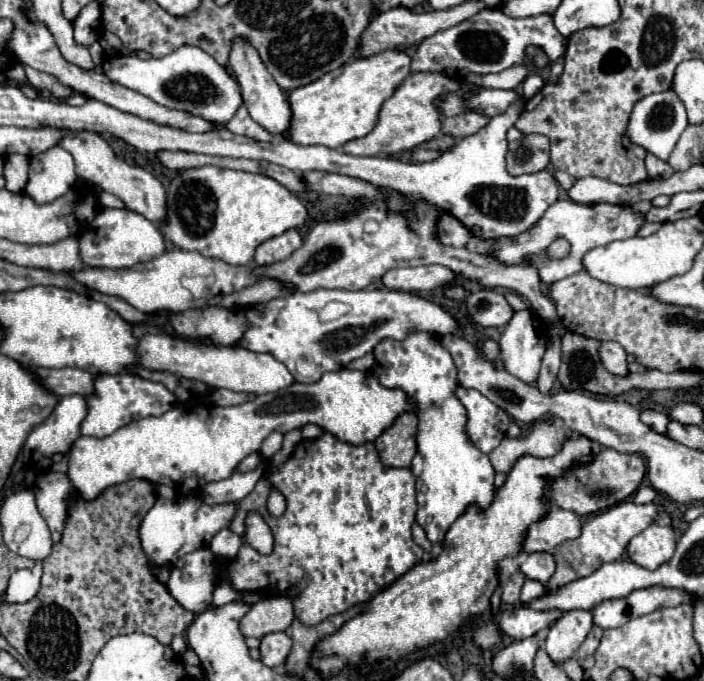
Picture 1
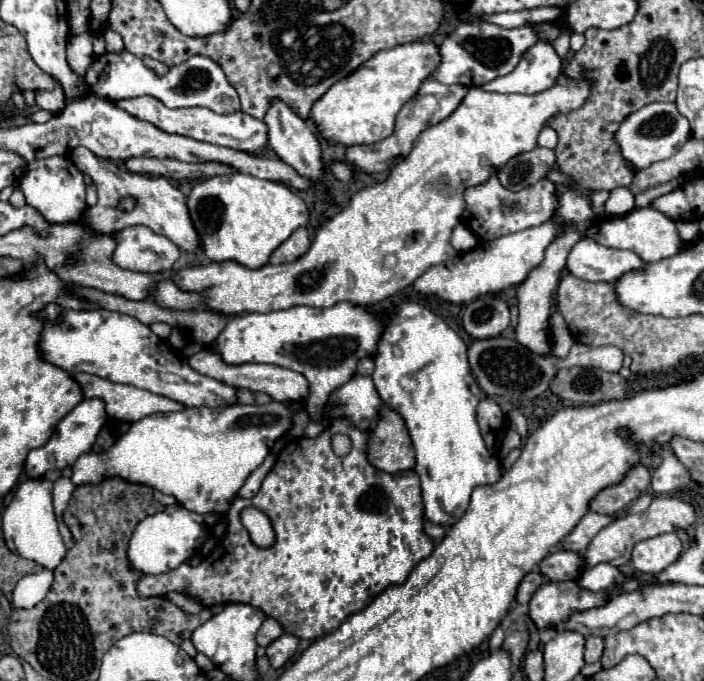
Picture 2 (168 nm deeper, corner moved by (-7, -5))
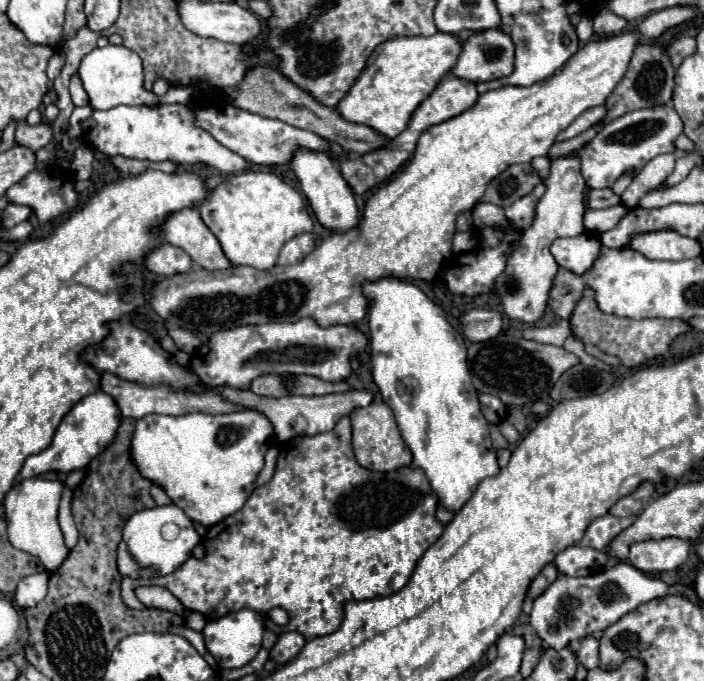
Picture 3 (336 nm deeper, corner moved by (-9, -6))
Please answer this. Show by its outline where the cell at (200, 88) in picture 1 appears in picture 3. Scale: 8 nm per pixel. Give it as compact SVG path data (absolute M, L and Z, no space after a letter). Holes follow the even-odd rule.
M106 45L106 47L96 47L92 49L88 55L84 55L84 59L80 61L80 69L78 75L82 79L84 91L90 97L90 107L92 109L112 109L118 105L160 105L160 103L184 103L184 105L192 105L194 101L194 89L198 87L202 93L220 93L218 89L202 83L202 85L192 85L192 87L170 87L168 93L164 97L154 95L152 91L144 91L144 75L142 75L142 59L130 51L124 45Z

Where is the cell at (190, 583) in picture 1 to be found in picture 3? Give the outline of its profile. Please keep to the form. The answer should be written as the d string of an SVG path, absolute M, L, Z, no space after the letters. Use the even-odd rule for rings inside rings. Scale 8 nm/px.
M136 587L134 593L146 607L172 611L180 617L188 617L188 611L184 611L184 607L180 607L180 601L174 595L170 595L170 591L164 587Z

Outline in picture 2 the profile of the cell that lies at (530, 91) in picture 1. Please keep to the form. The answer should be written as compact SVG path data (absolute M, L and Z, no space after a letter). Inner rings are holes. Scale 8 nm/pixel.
M550 42L534 44L518 62L514 72L500 76L482 88L488 92L522 92L522 94L538 94L556 84L560 76L562 60L556 56Z

